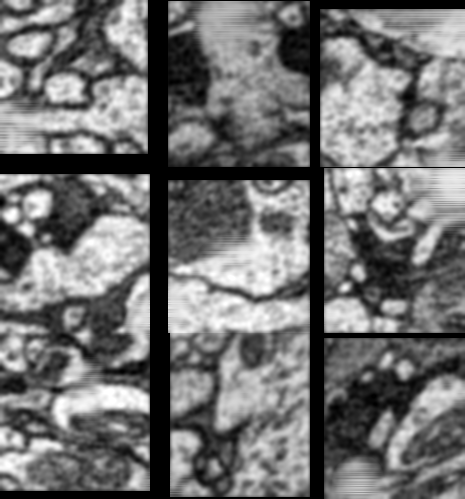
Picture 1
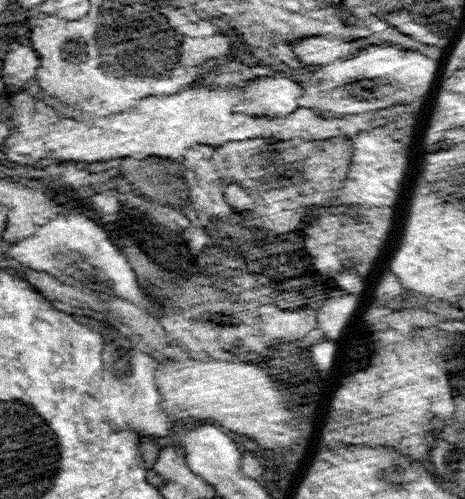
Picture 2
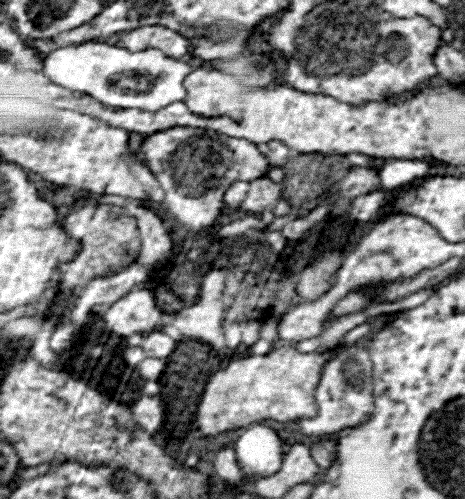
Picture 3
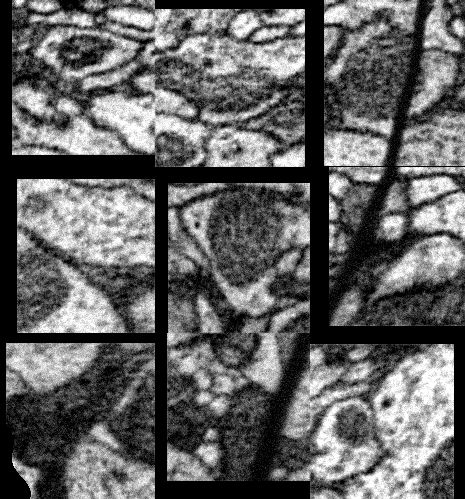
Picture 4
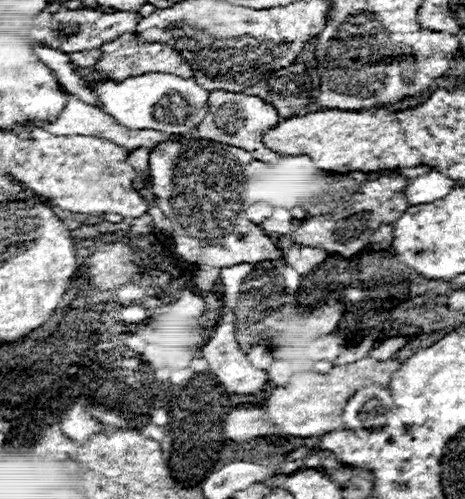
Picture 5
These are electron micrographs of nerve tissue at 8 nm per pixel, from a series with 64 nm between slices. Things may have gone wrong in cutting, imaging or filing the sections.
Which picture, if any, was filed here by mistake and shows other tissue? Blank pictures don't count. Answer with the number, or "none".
none

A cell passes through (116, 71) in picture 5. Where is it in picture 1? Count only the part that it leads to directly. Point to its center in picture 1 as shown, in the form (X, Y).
(33, 44)

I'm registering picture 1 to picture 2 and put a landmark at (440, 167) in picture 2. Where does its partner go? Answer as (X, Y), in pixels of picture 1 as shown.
(348, 49)

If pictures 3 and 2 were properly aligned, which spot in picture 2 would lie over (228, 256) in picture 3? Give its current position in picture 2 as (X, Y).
(246, 260)

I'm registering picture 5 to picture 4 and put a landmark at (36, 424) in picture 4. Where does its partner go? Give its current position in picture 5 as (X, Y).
(0, 378)

